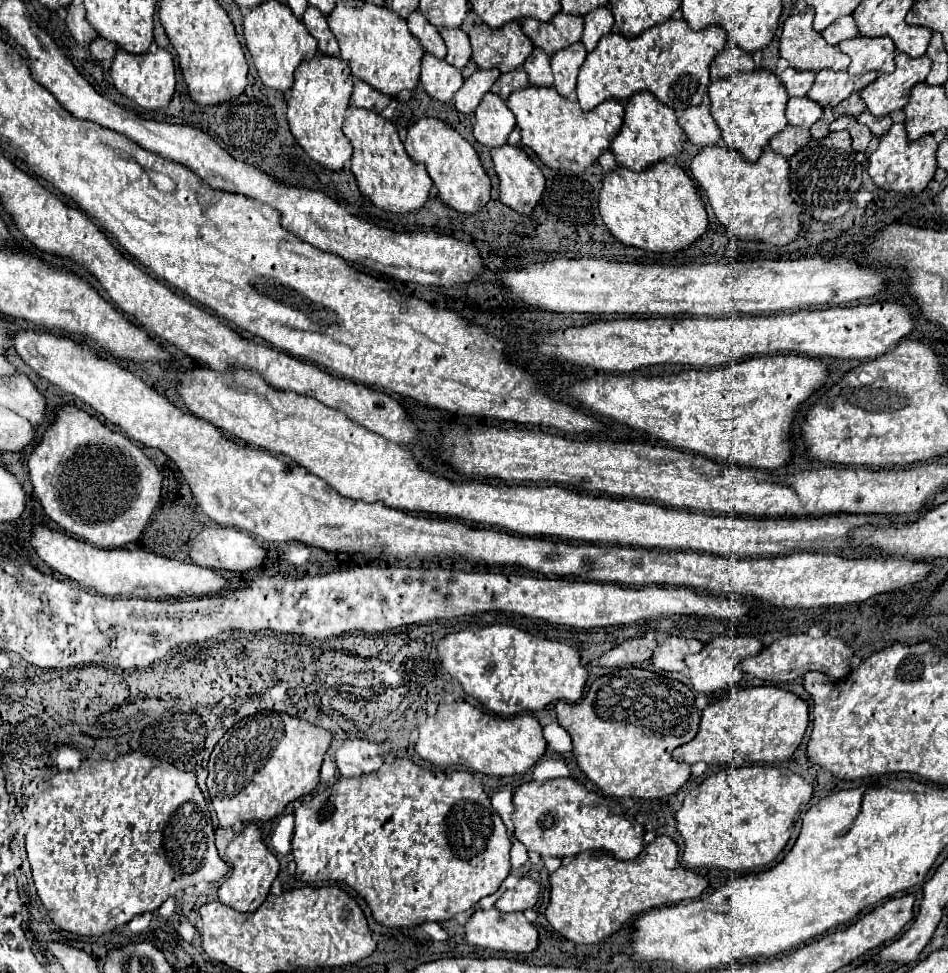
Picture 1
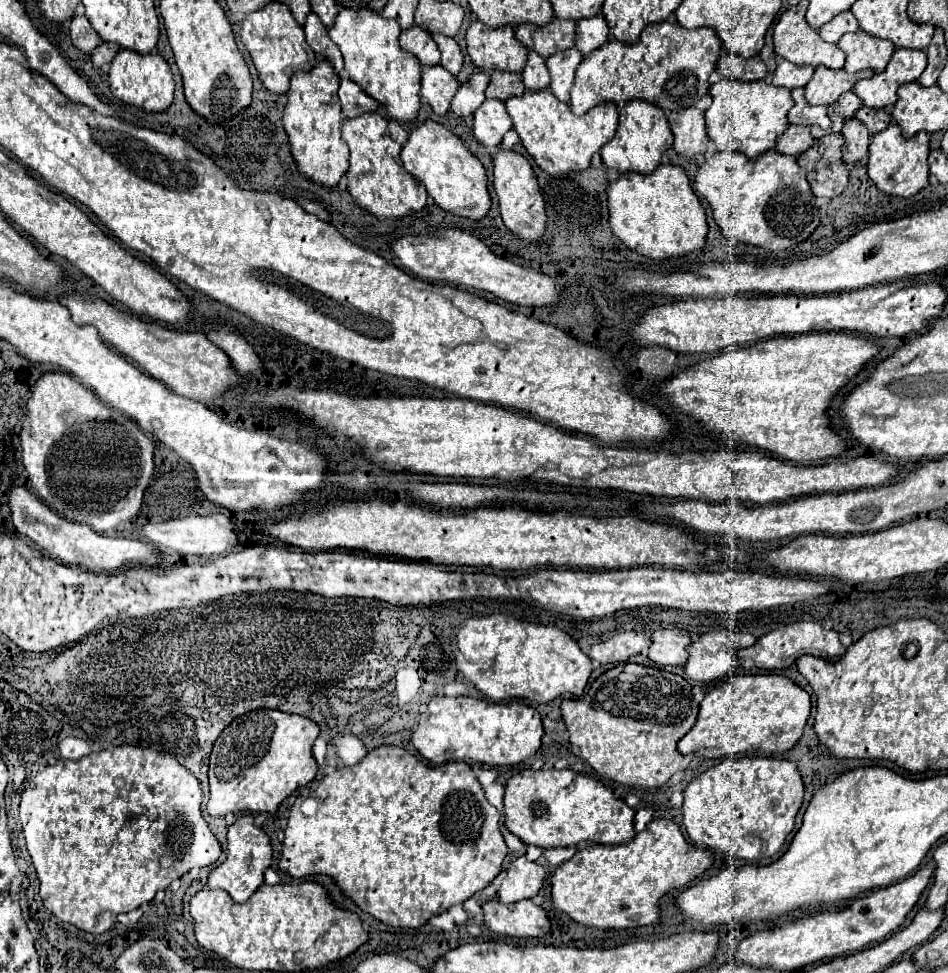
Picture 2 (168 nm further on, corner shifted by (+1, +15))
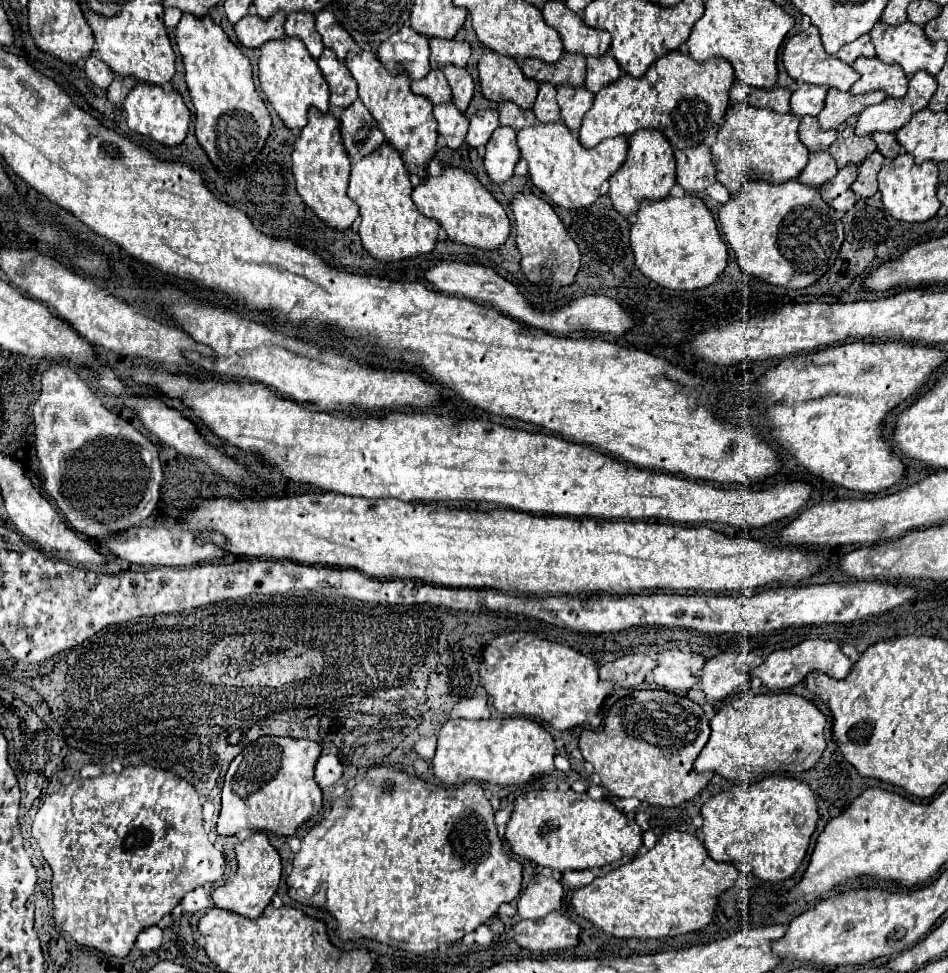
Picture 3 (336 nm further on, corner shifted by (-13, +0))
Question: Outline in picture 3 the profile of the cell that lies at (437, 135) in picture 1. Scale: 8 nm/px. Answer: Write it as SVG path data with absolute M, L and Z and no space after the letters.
M445 167L439 177L423 179L411 197L417 211L429 219L435 219L455 243L483 251L497 251L509 239L511 223L505 209L471 173L463 169Z

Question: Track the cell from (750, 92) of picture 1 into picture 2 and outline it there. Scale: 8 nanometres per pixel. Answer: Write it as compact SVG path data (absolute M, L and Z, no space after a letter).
M723 78L709 88L713 104L705 112L707 134L721 152L743 152L755 158L775 148L775 136L787 128L787 112L793 106L791 92L777 88L767 80L731 80Z

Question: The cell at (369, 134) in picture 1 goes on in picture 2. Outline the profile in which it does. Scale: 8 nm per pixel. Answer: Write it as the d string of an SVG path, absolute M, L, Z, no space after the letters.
M365 112L343 122L343 140L349 146L349 192L355 202L375 214L377 218L397 218L409 212L419 212L427 202L425 186L413 178L401 164L401 144L397 144L389 130L387 118L377 112Z

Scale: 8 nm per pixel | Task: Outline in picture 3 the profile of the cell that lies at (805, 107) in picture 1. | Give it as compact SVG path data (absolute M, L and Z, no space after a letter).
M803 117L799 125L799 139L809 151L827 151L835 141L837 131L823 131L817 117Z

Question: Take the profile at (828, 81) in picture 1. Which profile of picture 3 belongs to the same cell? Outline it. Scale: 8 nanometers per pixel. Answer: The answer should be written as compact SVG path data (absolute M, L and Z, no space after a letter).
M829 89L827 99L825 99L825 107L817 115L819 125L825 131L827 129L837 129L847 117L859 115L865 107L877 105L885 97L887 95L883 95L883 91L879 91L879 93L867 93L867 95L849 95L849 93L841 93L841 91Z

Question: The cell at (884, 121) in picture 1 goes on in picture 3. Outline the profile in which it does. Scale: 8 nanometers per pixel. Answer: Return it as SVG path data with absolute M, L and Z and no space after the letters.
M873 133L871 137L877 143L877 149L885 159L895 159L901 153L901 147L893 133Z

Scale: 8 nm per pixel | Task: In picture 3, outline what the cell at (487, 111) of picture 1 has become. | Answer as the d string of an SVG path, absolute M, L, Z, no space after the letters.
M497 127L493 137L487 143L485 151L485 169L493 183L501 185L513 175L513 167L519 161L517 133L509 127Z

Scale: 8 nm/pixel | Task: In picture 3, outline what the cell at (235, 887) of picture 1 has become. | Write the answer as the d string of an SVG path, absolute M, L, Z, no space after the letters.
M263 831L253 833L245 841L235 845L235 859L237 859L237 871L235 877L229 879L225 885L217 887L211 895L215 907L239 913L247 919L257 919L263 909L271 903L271 897L275 895L279 881L281 881L281 857L271 847L267 835Z

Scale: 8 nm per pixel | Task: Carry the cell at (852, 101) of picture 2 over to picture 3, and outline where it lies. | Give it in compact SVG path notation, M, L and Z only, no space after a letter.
M851 117L837 127L837 141L831 145L829 153L835 157L839 167L845 167L849 163L861 165L867 155L877 151L875 141L869 135L867 137L855 135L855 123L857 123L857 117Z

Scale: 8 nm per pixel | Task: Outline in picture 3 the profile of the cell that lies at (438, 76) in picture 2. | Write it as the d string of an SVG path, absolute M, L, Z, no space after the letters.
M443 103L443 107L435 107L433 115L437 119L437 131L445 139L445 145L449 149L459 149L467 137L467 117L453 103Z

